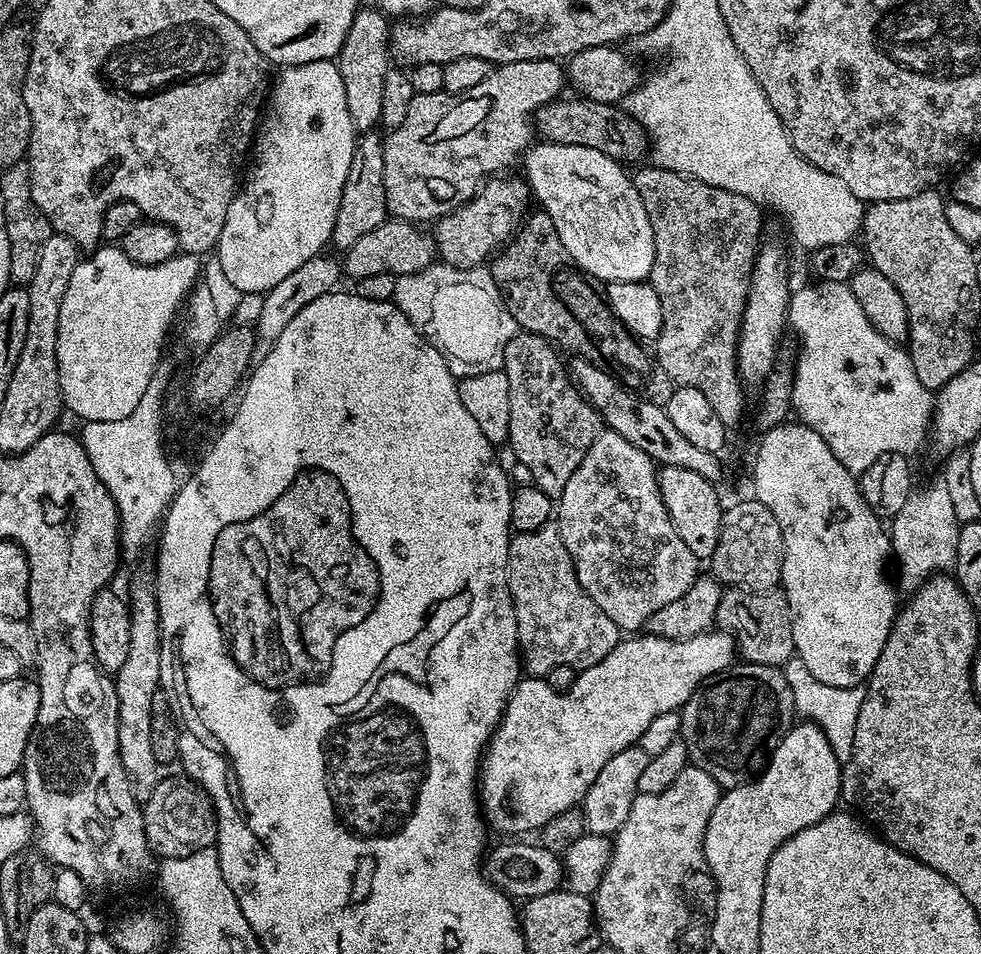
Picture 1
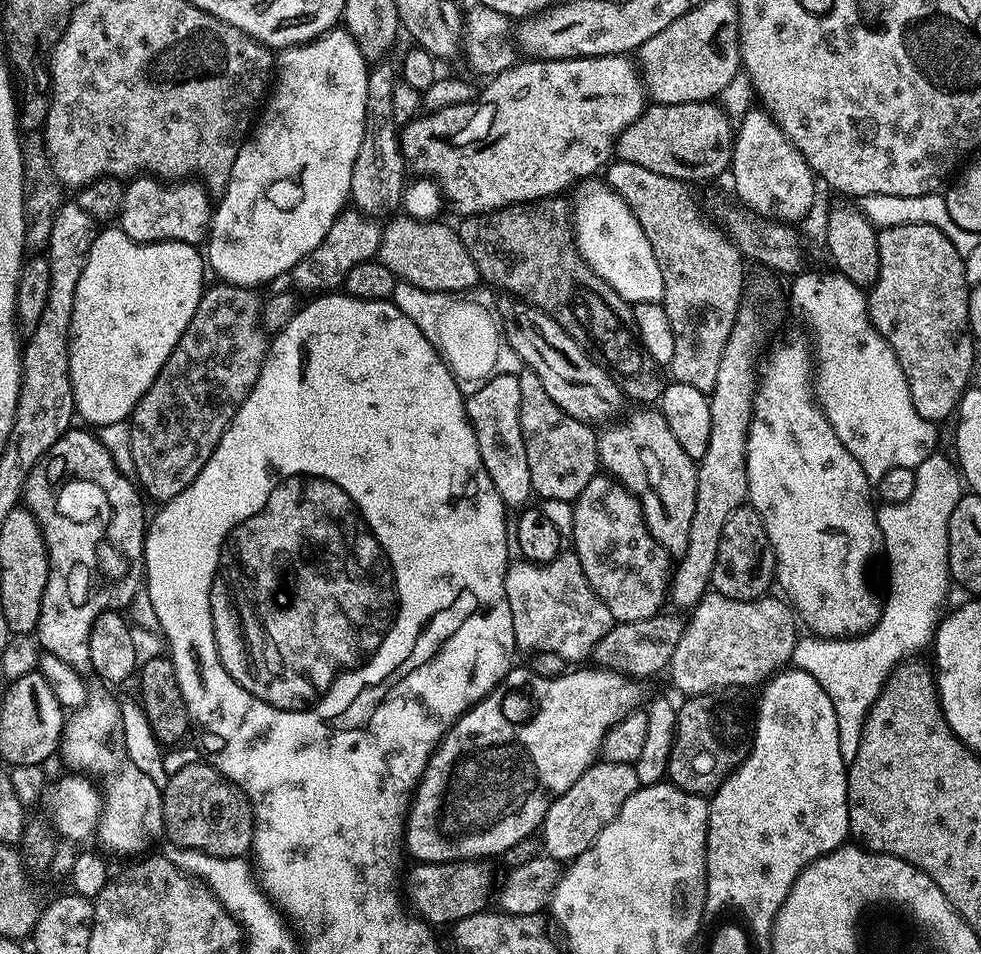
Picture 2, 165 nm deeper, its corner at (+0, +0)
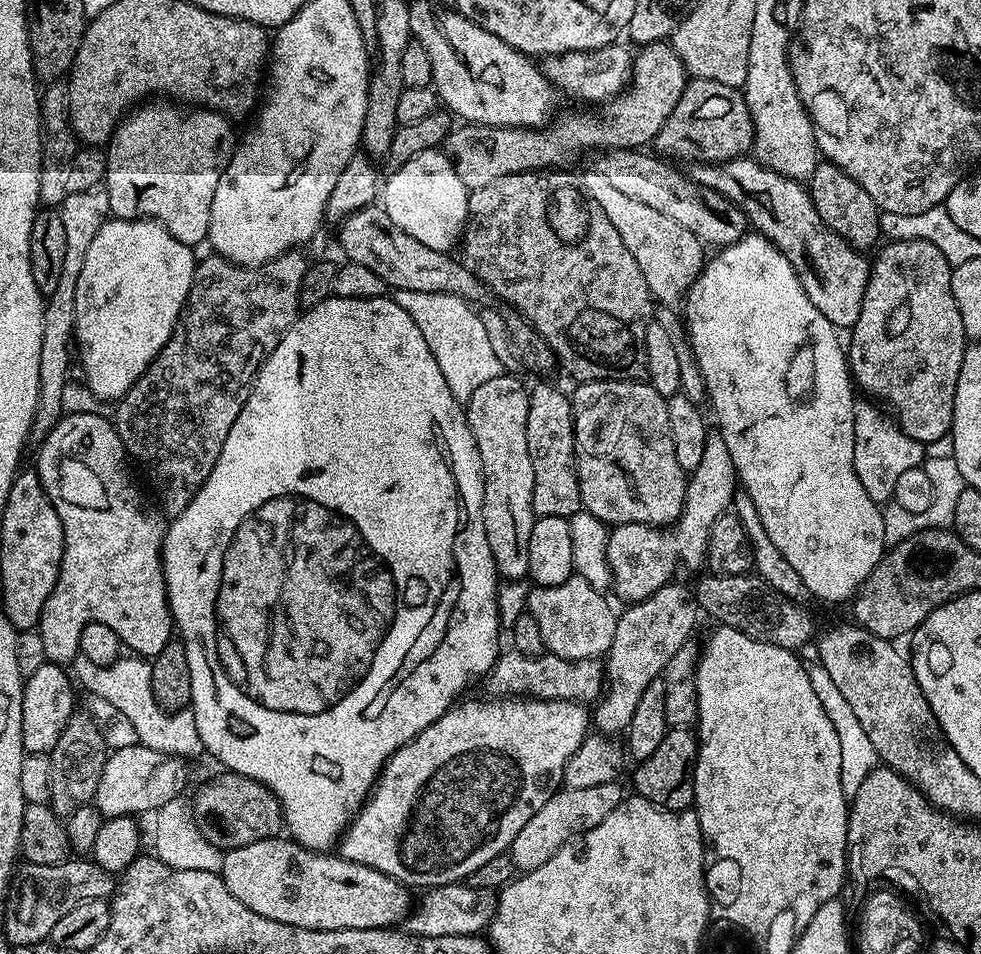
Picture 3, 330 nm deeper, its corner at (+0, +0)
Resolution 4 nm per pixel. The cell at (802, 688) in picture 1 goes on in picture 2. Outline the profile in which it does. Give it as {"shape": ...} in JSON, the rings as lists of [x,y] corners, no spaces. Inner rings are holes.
{"shape":[[[937,450],[914,469],[914,494],[901,504],[881,503],[876,510],[878,526],[884,539],[883,559],[888,559],[888,593],[882,596],[882,611],[878,622],[869,632],[855,638],[821,638],[815,634],[804,634],[794,646],[791,667],[801,668],[826,694],[830,694],[830,702],[834,702],[834,714],[838,718],[838,742],[845,762],[851,762],[858,754],[858,746],[862,738],[864,723],[869,710],[884,689],[896,665],[905,658],[916,654],[919,648],[927,649],[931,645],[936,628],[945,615],[944,603],[948,600],[948,531],[950,530],[950,514],[954,514],[954,506],[958,506],[958,498],[962,495],[962,473],[957,461],[951,455],[943,456]]]}

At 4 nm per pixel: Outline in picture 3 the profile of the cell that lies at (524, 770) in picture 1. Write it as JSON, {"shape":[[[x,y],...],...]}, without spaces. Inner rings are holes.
{"shape":[[[488,699],[492,700],[472,700],[461,708],[453,707],[391,756],[370,799],[339,841],[339,855],[371,866],[405,886],[427,890],[467,881],[478,866],[511,849],[518,830],[560,791],[566,762],[589,735],[590,712],[574,700]]]}

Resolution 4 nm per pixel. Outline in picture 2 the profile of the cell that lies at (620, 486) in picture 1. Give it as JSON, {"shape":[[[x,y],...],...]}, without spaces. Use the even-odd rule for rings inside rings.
{"shape":[[[598,474],[574,505],[571,539],[576,557],[613,621],[629,624],[657,615],[670,592],[674,560],[650,534],[635,496],[620,481]]]}

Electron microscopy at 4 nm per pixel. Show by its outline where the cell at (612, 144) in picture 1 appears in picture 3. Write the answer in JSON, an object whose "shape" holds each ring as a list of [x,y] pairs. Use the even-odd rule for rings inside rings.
{"shape":[[[692,78],[687,81],[682,98],[678,98],[678,106],[670,110],[670,118],[658,130],[654,148],[661,157],[673,161],[693,160],[691,163],[696,166],[724,164],[752,152],[752,129],[752,115],[741,89]]]}

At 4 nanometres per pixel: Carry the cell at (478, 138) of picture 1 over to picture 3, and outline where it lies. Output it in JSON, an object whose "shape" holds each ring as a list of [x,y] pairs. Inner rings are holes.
{"shape":[[[661,42],[658,44],[646,44],[643,45],[643,47],[641,47],[639,51],[635,53],[632,62],[632,79],[627,89],[621,92],[619,96],[607,101],[607,103],[603,105],[604,113],[601,114],[600,120],[598,117],[595,116],[594,113],[584,112],[581,114],[581,116],[564,116],[561,118],[561,120],[556,121],[554,121],[555,119],[553,119],[551,123],[549,123],[547,126],[541,126],[539,128],[491,128],[491,126],[488,124],[465,123],[463,126],[460,126],[464,128],[457,127],[455,131],[453,131],[451,135],[449,135],[446,141],[446,148],[447,151],[450,153],[451,162],[456,168],[458,176],[465,184],[466,188],[469,190],[474,188],[481,188],[482,186],[490,186],[490,184],[498,178],[502,178],[503,176],[509,176],[510,174],[514,174],[515,172],[556,170],[559,169],[561,166],[568,166],[568,163],[570,163],[571,160],[579,154],[579,152],[588,152],[591,150],[591,148],[600,148],[596,150],[640,150],[643,149],[645,146],[651,145],[653,141],[655,141],[656,135],[658,134],[658,130],[662,130],[662,126],[666,122],[666,118],[670,118],[670,110],[674,110],[674,106],[678,106],[678,98],[682,98],[682,94],[684,93],[685,87],[686,73],[684,67],[682,66],[682,62],[676,54],[676,51],[672,49],[671,43]]]}

